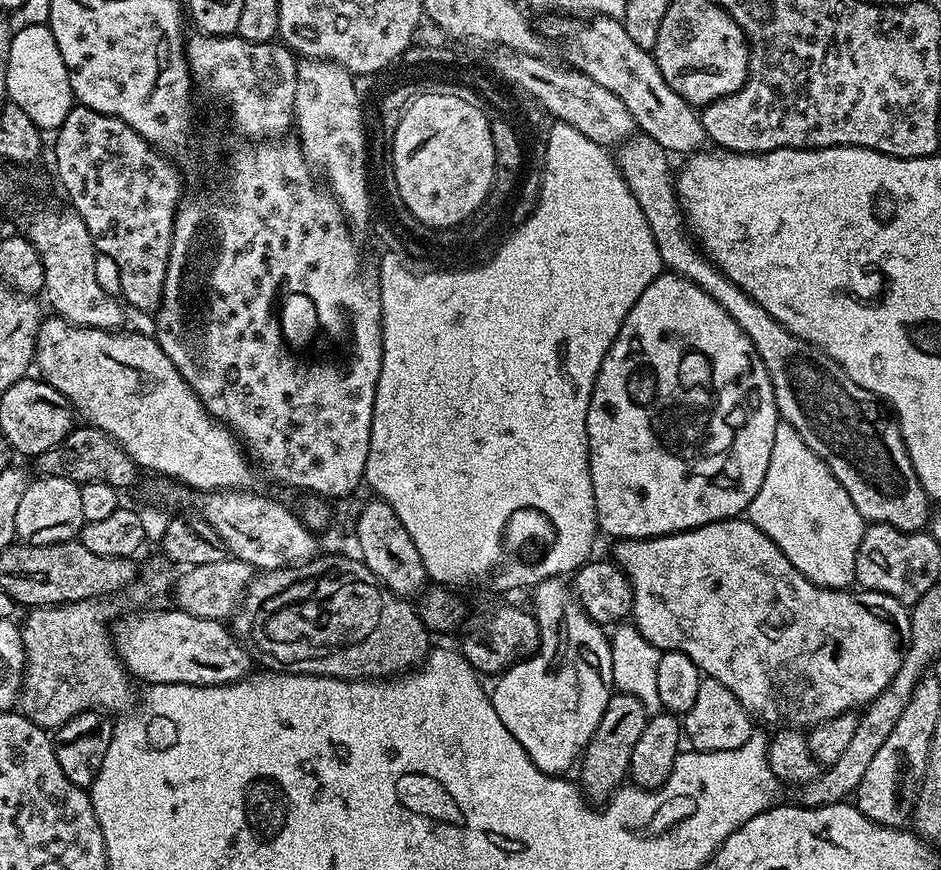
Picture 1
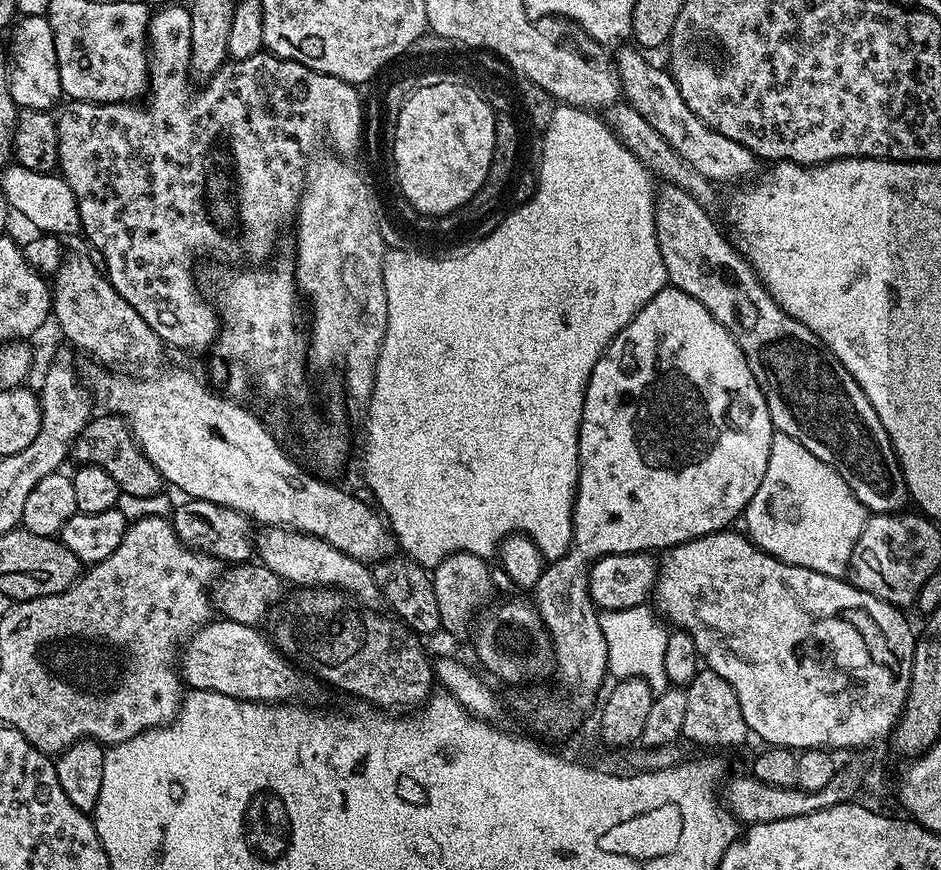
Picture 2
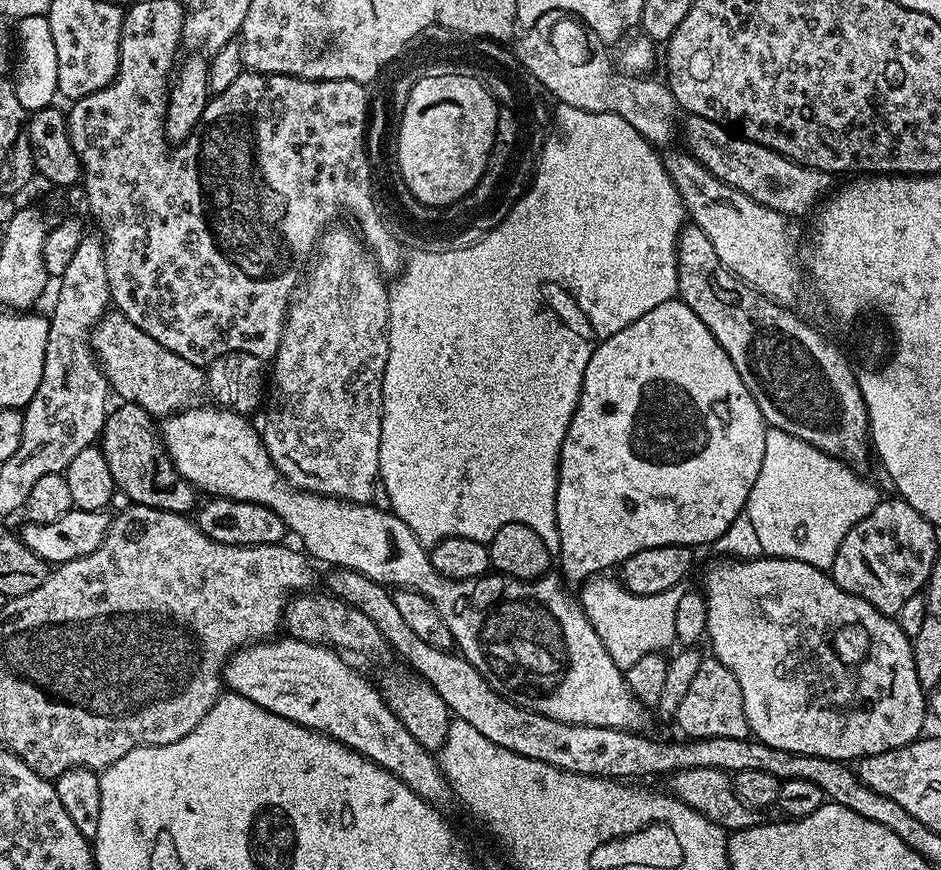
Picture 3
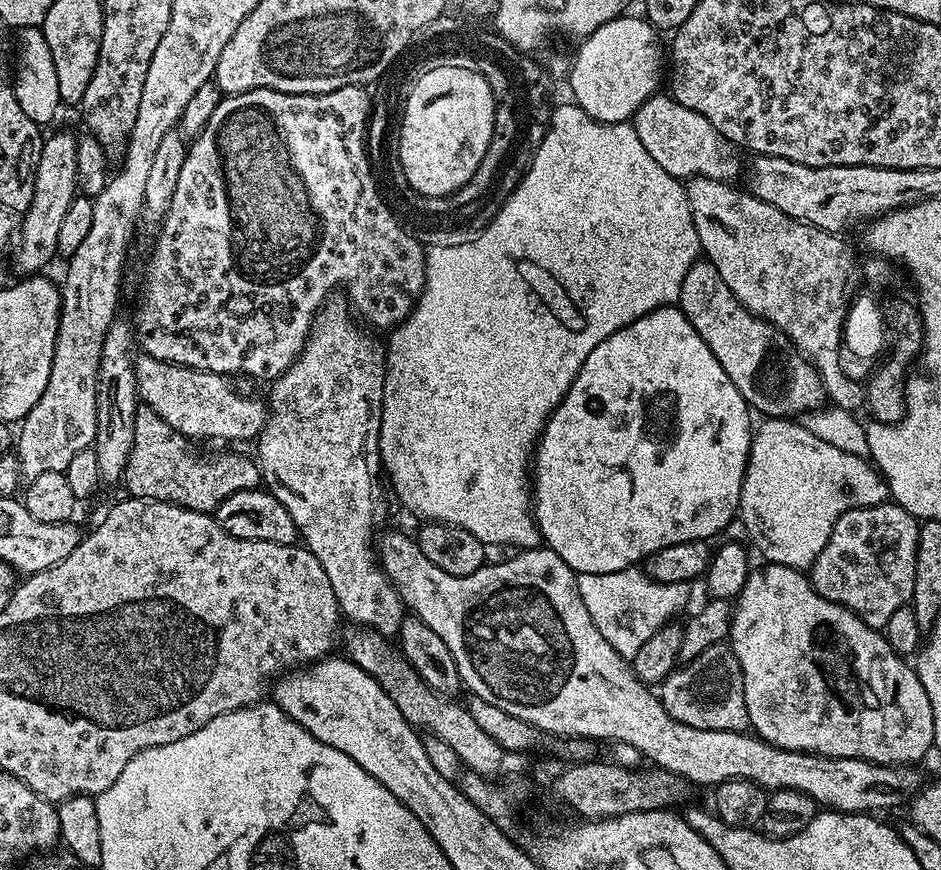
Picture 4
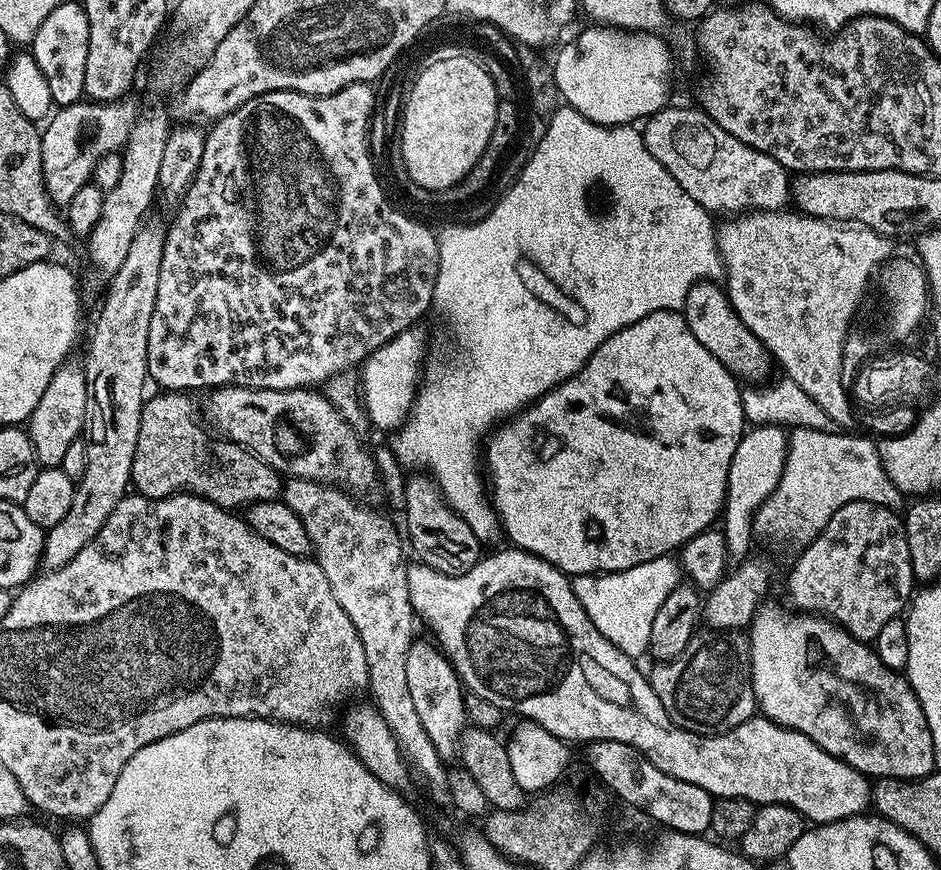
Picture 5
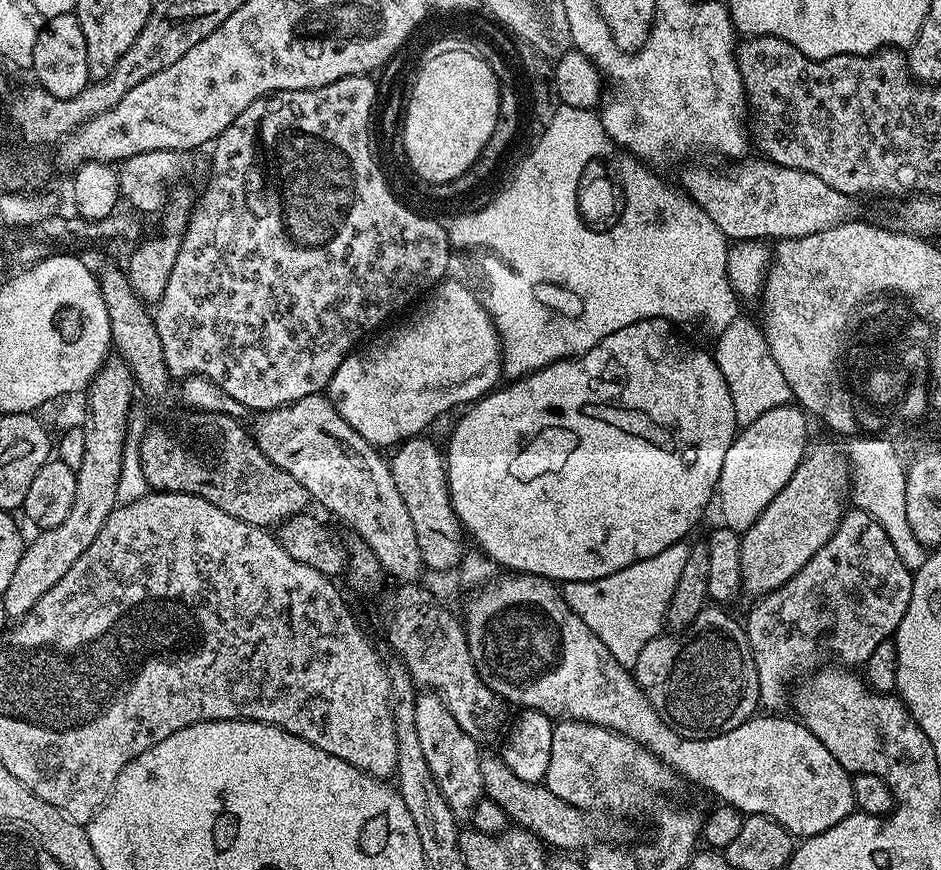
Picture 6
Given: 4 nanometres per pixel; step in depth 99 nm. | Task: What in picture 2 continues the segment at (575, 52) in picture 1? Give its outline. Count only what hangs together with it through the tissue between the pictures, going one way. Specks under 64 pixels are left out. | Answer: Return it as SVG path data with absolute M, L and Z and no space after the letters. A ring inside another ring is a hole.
M624 48L614 56L623 97L632 108L638 110L638 114L642 114L642 118L646 118L646 122L650 122L650 126L654 126L654 130L658 130L658 134L662 134L662 138L666 138L666 142L670 142L670 146L678 150L678 154L682 154L682 158L686 158L694 170L698 170L698 174L720 186L746 179L758 165L756 155L746 150L746 146L734 142L734 138L726 138L726 134L706 126L706 122L702 122L702 118L698 118L698 114L694 114L694 110L682 102L682 94L671 71L651 64L643 51L632 48Z

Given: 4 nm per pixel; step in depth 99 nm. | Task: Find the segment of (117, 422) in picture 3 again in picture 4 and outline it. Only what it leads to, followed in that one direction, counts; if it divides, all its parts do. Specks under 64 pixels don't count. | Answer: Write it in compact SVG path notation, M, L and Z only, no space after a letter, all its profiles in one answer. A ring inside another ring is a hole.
M141 403L134 414L134 436L122 477L122 484L128 487L127 495L212 514L230 494L261 487L260 466L253 457L251 460L240 452L212 452L209 456L199 456L188 444L191 444L189 437L174 430L170 422L158 418L149 404Z

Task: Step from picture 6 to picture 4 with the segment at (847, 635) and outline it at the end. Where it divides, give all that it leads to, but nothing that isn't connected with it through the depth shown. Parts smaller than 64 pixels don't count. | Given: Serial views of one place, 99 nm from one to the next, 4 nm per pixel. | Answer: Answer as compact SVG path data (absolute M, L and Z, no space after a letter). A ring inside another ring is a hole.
M885 502L855 508L842 514L838 522L834 522L834 530L822 546L822 554L813 562L810 569L812 589L822 598L842 605L850 610L866 626L877 630L884 630L890 618L899 607L907 605L914 594L914 570L916 569L916 555L918 554L918 538L920 524L916 517L911 516L902 505L895 502Z

